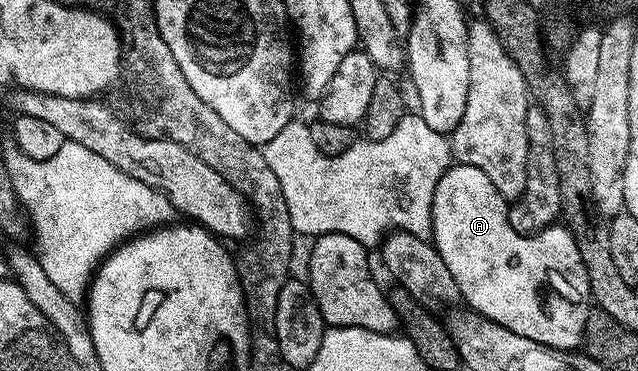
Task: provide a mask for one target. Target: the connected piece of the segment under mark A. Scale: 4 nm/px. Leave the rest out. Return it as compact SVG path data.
M453 164L442 176L442 180L438 182L438 188L434 192L431 241L434 243L437 252L442 256L446 268L450 268L450 276L454 276L454 282L458 284L460 289L460 298L463 301L468 301L466 306L469 311L475 311L486 316L492 322L502 324L502 328L510 328L510 332L518 332L518 336L526 336L526 340L538 340L538 344L549 346L555 350L576 350L584 341L586 320L594 309L586 264L582 262L582 252L578 250L576 238L564 224L548 226L541 234L527 235L514 232L514 228L508 219L509 209L509 203L498 192L498 188L494 188L494 184L490 184L490 176L486 176L486 172L482 172L473 166Z

